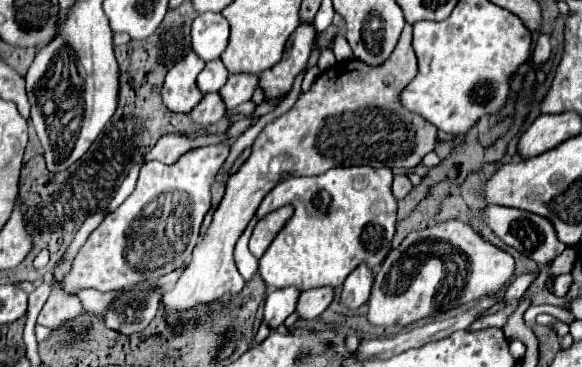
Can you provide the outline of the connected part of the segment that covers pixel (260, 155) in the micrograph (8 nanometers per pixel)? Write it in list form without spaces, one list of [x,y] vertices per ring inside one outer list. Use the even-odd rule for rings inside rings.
[[[407,23],[391,59],[381,67],[369,67],[357,59],[347,59],[323,71],[313,87],[303,93],[285,115],[265,125],[257,135],[251,157],[241,165],[239,173],[229,177],[225,197],[215,211],[205,237],[195,247],[193,257],[185,265],[175,287],[163,297],[165,321],[175,335],[179,335],[177,329],[185,329],[187,319],[181,313],[199,305],[211,305],[225,293],[235,295],[243,291],[245,279],[237,271],[233,249],[255,215],[255,209],[277,183],[293,175],[321,175],[335,167],[335,161],[341,165],[385,165],[395,171],[411,171],[435,149],[439,141],[435,125],[399,105],[399,93],[417,73],[411,37],[413,27]]]

